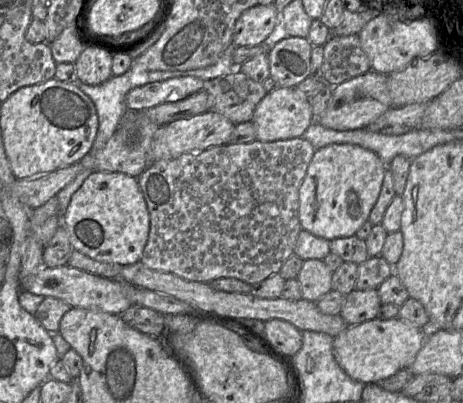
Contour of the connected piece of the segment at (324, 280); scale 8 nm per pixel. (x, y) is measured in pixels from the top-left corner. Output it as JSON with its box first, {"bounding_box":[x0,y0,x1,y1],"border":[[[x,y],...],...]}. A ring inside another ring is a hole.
{"bounding_box":[297,259,332,302],"border":[[[321,259],[303,260],[302,268],[297,276],[304,300],[317,302],[332,290],[332,274],[330,268]]]}

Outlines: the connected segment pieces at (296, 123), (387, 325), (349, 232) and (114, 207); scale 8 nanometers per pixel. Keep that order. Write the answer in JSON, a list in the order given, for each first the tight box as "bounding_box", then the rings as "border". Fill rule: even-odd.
[{"bounding_box":[252,87,314,142],"border":[[[280,87],[269,92],[257,105],[252,122],[256,128],[256,139],[262,142],[300,138],[314,121],[310,99],[297,87]]]},{"bounding_box":[333,317,426,385],"border":[[[399,317],[381,320],[375,318],[355,326],[348,326],[333,338],[333,353],[339,366],[352,379],[365,385],[381,383],[399,370],[408,368],[421,349],[426,337],[421,328],[415,327]]]},{"bounding_box":[299,144,387,241],"border":[[[330,144],[317,149],[299,188],[299,220],[302,229],[328,241],[355,235],[369,218],[378,199],[386,170],[387,165],[376,153],[359,145]],[[352,204],[359,207],[358,215],[350,215]]]},{"bounding_box":[62,171,150,266],"border":[[[93,171],[71,197],[63,213],[62,226],[66,228],[74,250],[94,260],[121,266],[140,261],[149,237],[150,216],[137,178],[121,172]]]}]

